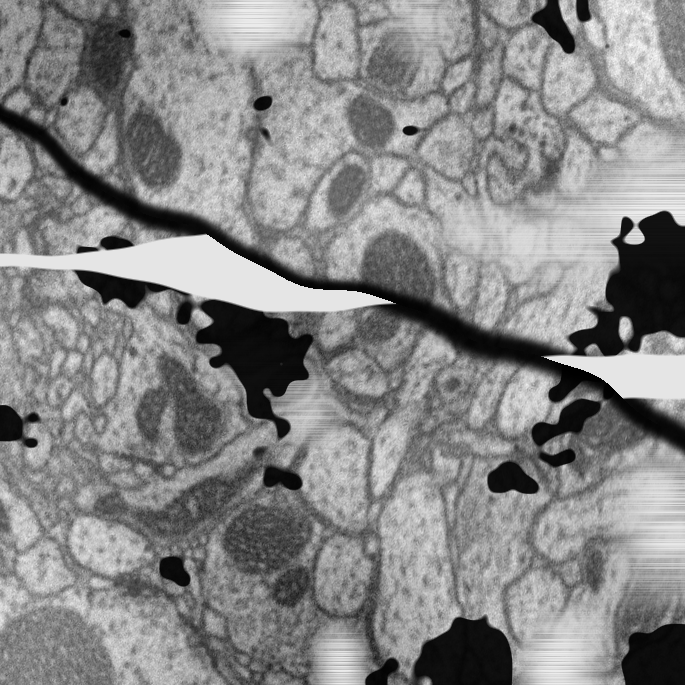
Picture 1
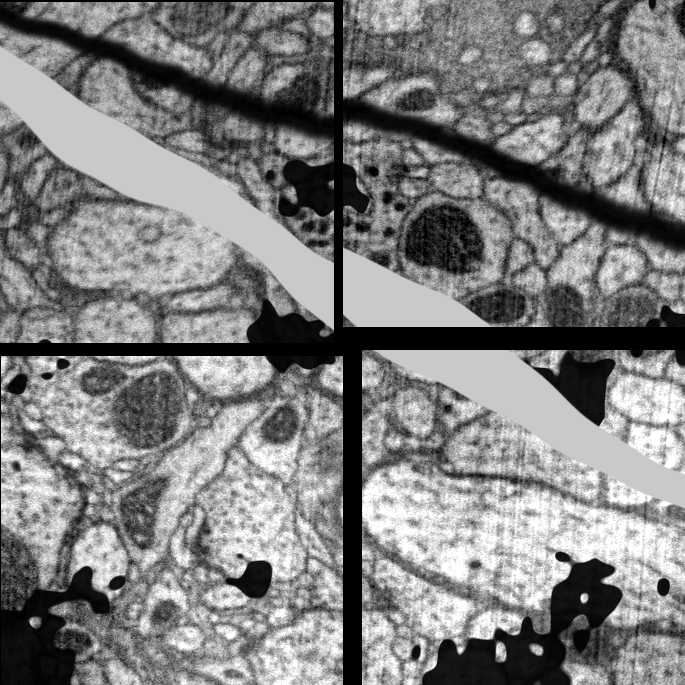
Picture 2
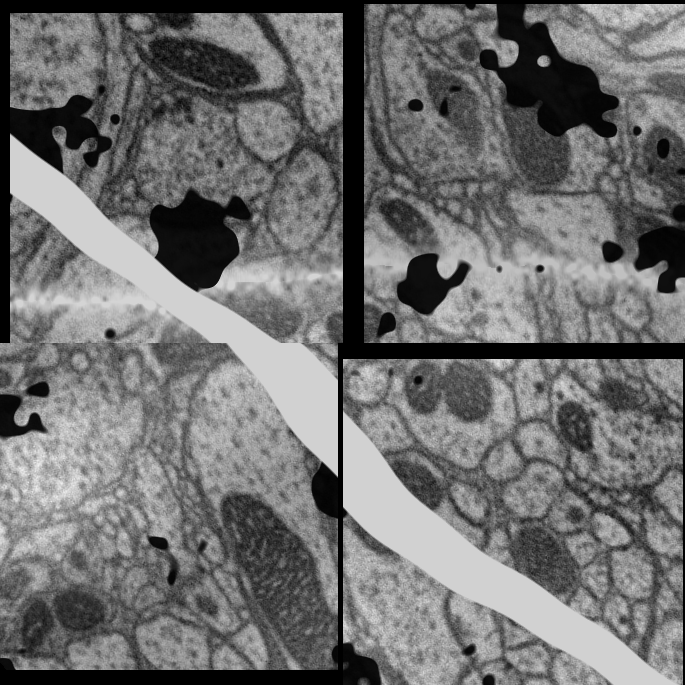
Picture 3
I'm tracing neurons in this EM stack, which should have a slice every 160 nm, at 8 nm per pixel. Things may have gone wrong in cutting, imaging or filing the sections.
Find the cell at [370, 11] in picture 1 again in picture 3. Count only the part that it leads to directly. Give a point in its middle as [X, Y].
[534, 660]

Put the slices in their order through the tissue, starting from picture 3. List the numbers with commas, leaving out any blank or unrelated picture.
3, 1, 2

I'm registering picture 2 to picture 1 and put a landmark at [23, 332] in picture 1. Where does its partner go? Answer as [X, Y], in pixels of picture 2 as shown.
[260, 683]

